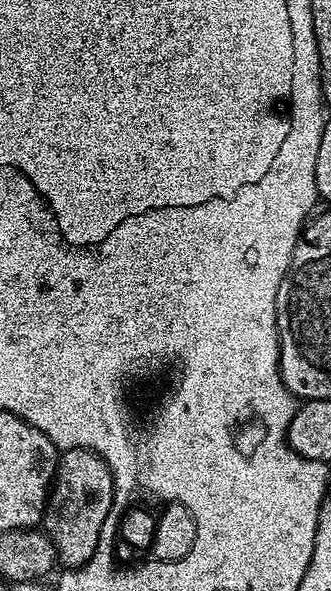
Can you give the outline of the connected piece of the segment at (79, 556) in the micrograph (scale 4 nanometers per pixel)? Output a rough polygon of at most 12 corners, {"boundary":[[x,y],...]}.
{"boundary":[[80,447],[58,456],[41,525],[64,568],[91,559],[113,474]]}

